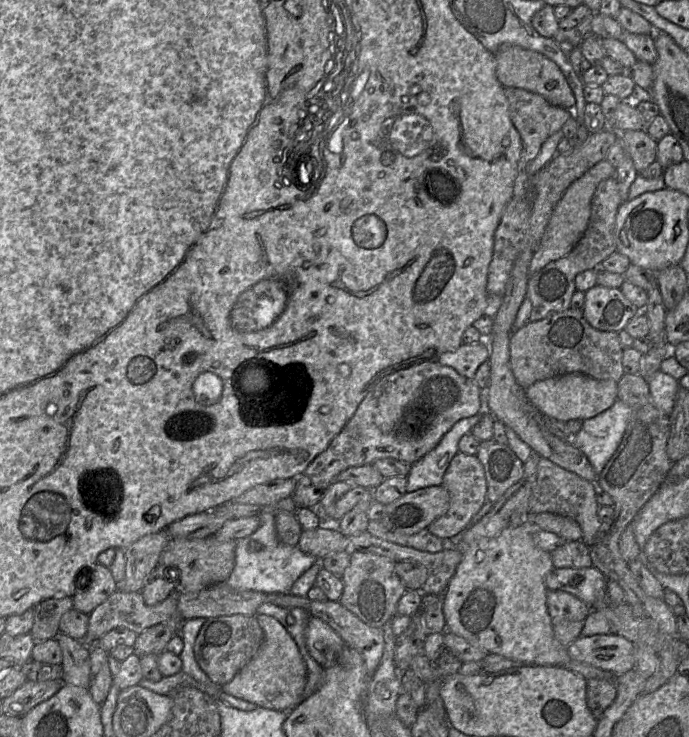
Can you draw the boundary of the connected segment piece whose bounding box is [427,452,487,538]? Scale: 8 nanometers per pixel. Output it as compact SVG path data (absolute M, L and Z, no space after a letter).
M458 452L450 461L444 475L442 485L450 496L447 512L436 519L427 529L440 538L450 538L466 530L473 517L487 501L487 482L483 465L476 455Z

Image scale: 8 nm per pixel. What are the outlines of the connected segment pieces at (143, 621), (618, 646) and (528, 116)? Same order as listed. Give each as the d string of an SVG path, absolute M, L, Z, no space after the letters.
M117 590L89 614L87 633L81 641L85 644L96 643L104 634L116 628L126 628L140 634L159 623L165 623L171 626L174 631L178 631L185 621L178 611L178 598L178 592L173 592L164 601L149 606L145 603L140 591L122 592Z
M618 634L580 636L567 646L569 656L614 675L633 669L635 645Z
M506 87L505 95L509 103L511 121L519 132L522 140L522 152L518 162L518 175L514 183L514 197L524 197L530 192L530 180L527 167L538 155L543 143L555 132L560 131L570 118L570 111L550 104L539 94L514 87Z

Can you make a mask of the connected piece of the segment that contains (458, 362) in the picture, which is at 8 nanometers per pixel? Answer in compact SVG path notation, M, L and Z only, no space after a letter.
M485 340L470 345L462 344L457 350L440 354L436 360L452 367L460 375L473 379L479 366L488 361L490 344Z

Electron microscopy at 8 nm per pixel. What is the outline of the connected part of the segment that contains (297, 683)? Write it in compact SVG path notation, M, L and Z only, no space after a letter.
M255 615L264 638L254 657L230 681L222 685L226 694L254 703L257 707L291 711L304 698L307 668L299 647L286 627L276 618Z

